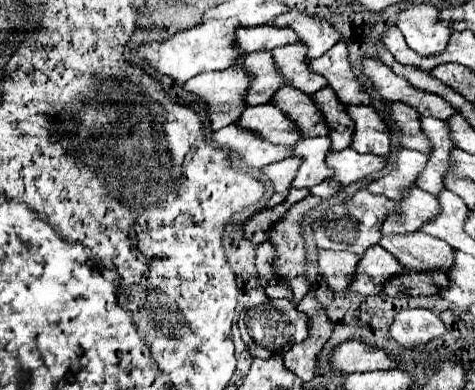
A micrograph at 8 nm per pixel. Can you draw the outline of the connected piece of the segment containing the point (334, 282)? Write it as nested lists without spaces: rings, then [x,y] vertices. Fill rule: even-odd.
[[[318,250],[318,270],[326,286],[332,290],[346,290],[346,282],[350,280],[350,274],[354,274],[358,258],[360,256],[352,252]]]

